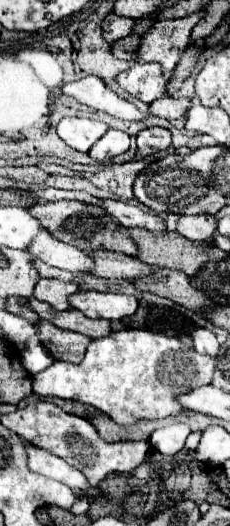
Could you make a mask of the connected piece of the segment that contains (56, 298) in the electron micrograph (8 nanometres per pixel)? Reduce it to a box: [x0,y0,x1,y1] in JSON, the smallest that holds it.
[34,279,78,311]

